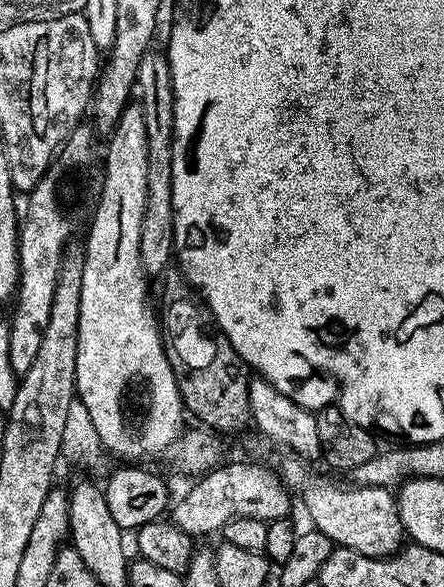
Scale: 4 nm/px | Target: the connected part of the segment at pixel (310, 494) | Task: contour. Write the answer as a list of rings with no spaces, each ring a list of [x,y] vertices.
[[[293,456],[280,469],[280,477],[291,491],[302,493],[306,514],[311,518],[313,529],[324,532],[335,547],[354,550],[369,558],[388,558],[397,554],[404,545],[404,531],[397,497],[385,486],[341,486],[338,482],[318,482],[305,461]]]

